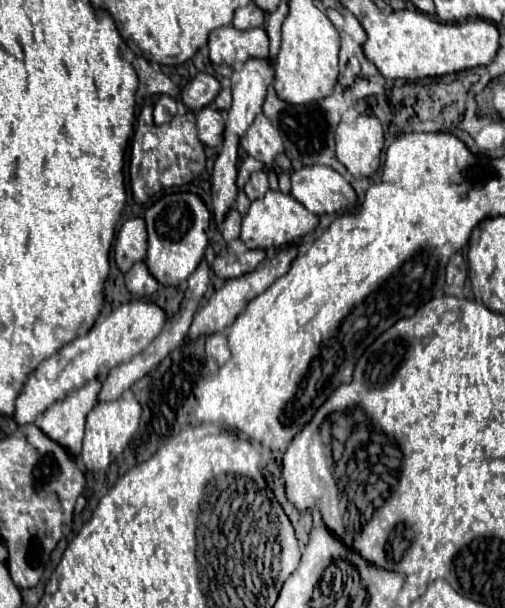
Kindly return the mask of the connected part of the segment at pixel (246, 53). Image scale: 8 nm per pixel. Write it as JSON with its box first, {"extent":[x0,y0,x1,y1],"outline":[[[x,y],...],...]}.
{"extent":[207,26,269,66],"outline":[[[223,26],[223,28],[217,28],[217,30],[211,32],[207,46],[209,46],[211,62],[219,64],[219,66],[231,66],[235,62],[245,64],[251,58],[265,60],[269,56],[269,38],[267,38],[263,28],[253,28],[253,30],[247,30],[247,32],[241,32],[233,26]]]}

